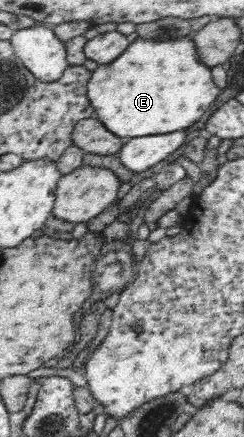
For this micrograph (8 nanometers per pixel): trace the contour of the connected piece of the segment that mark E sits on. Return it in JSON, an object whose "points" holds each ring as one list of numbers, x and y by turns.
{"points":[[138,39,114,61,91,72,86,95,95,117,120,140,178,133,200,121,220,93,210,71,196,58,194,42,190,39]]}

